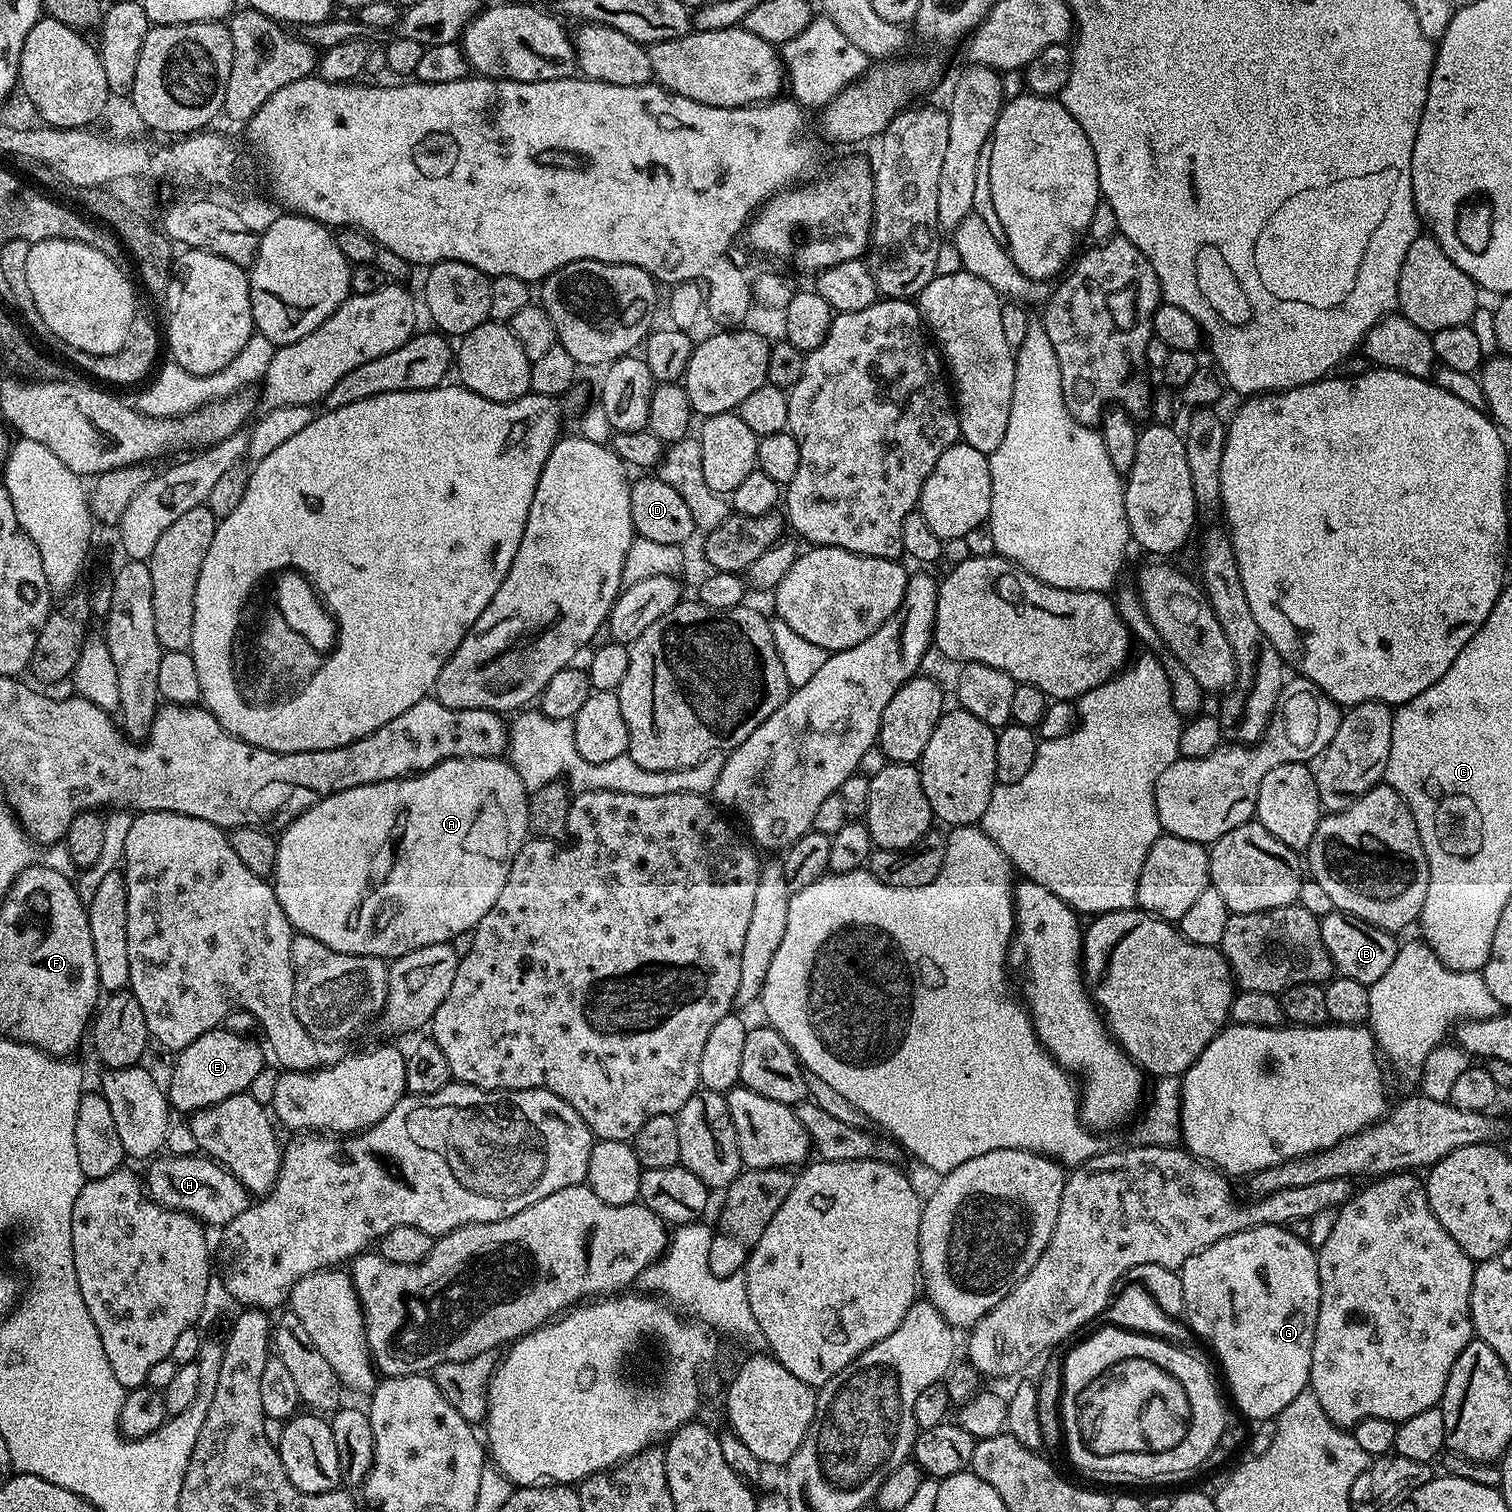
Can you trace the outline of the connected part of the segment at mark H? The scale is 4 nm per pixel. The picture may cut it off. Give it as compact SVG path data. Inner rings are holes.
M203 1154L195 1155L161 1155L153 1159L148 1164L150 1166L148 1180L146 1176L146 1191L155 1204L161 1204L163 1208L172 1208L176 1212L187 1212L205 1226L226 1225L238 1218L238 1214L245 1212L250 1203L250 1193L215 1160L210 1160Z

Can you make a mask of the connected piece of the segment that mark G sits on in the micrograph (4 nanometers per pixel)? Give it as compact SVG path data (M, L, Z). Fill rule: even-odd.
M1260 1224L1257 1228L1247 1228L1230 1234L1214 1242L1214 1246L1206 1246L1206 1250L1191 1256L1178 1271L1182 1278L1182 1294L1186 1294L1184 1310L1187 1323L1196 1336L1200 1335L1216 1351L1216 1356L1220 1359L1220 1368L1224 1371L1225 1378L1228 1379L1228 1388L1232 1391L1233 1402L1240 1407L1241 1414L1249 1416L1252 1422L1275 1420L1282 1410L1286 1410L1286 1406L1290 1406L1290 1402L1294 1402L1294 1398L1298 1398L1298 1394L1306 1391L1310 1384L1314 1334L1320 1313L1320 1279L1318 1278L1316 1252L1308 1245L1307 1240L1298 1238L1287 1227L1279 1224Z

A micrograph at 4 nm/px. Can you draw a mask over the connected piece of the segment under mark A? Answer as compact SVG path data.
M498 756L443 760L430 770L417 772L414 776L401 776L398 780L383 780L366 786L354 786L350 790L330 794L330 798L322 798L322 802L310 806L310 810L291 820L287 828L279 833L274 873L278 902L299 935L316 938L318 942L330 946L330 950L338 950L342 954L395 958L410 954L422 946L447 944L458 938L458 934L473 931L476 924L482 922L482 918L486 918L486 910L494 906L502 886L506 886L510 866L514 866L514 858L518 850L530 836L529 795L530 789L524 785L522 778L518 778L518 770L514 770L514 766L509 764L507 759Z

